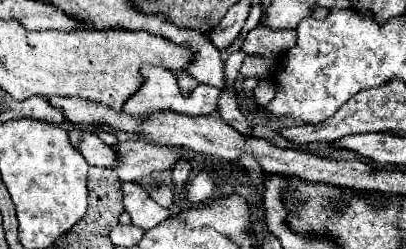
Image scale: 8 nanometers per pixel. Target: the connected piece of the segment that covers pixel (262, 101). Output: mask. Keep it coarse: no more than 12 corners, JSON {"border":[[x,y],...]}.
{"border":[[261,81],[253,91],[253,97],[259,105],[275,97],[275,89],[269,81]]}

